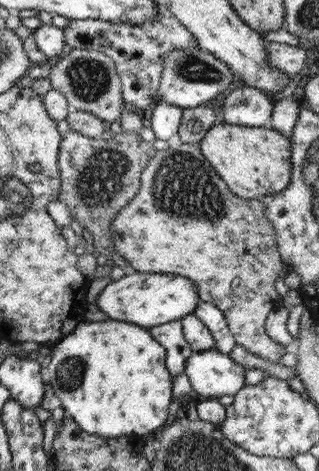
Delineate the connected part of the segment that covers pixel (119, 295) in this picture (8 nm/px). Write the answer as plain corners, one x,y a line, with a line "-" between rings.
133,272
107,283
98,294
96,305
109,319
127,321
148,329
191,314
200,301
197,292
195,283
183,275

